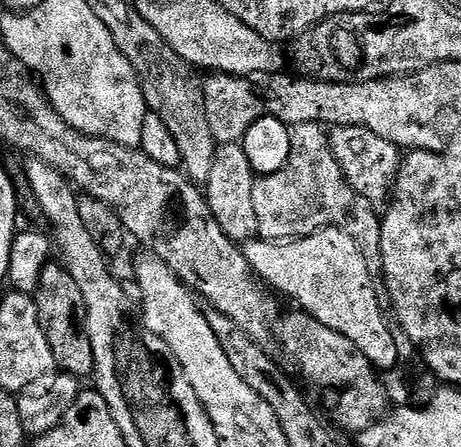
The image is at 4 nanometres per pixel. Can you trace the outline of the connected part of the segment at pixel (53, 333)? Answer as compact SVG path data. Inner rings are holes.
M49 263L44 266L40 278L36 284L34 294L38 323L46 335L46 343L50 343L52 360L60 365L65 374L77 379L91 378L96 364L94 363L94 351L90 347L88 332L84 329L84 304L82 303L82 291L78 283L74 283L70 271L66 271L59 263Z

